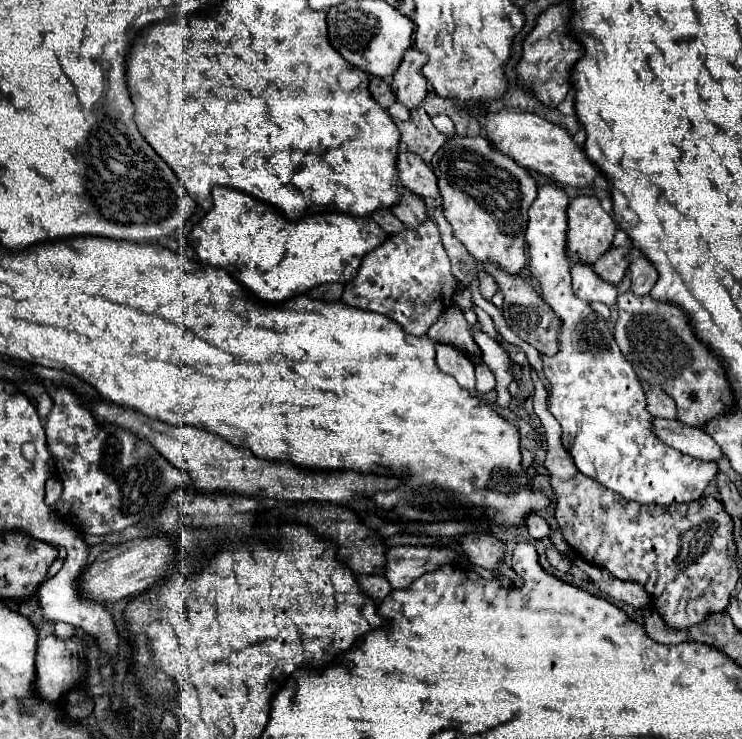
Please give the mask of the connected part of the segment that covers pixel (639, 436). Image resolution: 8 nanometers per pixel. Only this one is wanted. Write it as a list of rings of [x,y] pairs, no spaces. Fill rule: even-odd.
[[[553,184],[539,186],[539,196],[529,208],[529,226],[525,240],[529,244],[529,268],[533,276],[541,282],[543,300],[561,316],[563,320],[563,332],[561,332],[561,348],[557,356],[545,358],[543,366],[545,374],[551,384],[549,394],[549,412],[559,420],[563,428],[563,444],[565,450],[573,456],[575,466],[585,476],[601,482],[603,486],[615,490],[617,494],[625,496],[627,500],[635,500],[639,504],[655,502],[655,504],[681,504],[691,502],[699,496],[703,496],[705,486],[715,478],[717,464],[715,462],[703,462],[693,460],[691,456],[685,456],[661,440],[653,436],[651,430],[651,416],[645,410],[645,394],[639,384],[637,374],[633,372],[629,360],[621,356],[621,350],[617,348],[617,342],[613,340],[613,334],[607,328],[607,322],[601,316],[593,314],[593,308],[585,300],[577,300],[571,290],[571,274],[569,274],[569,258],[565,254],[565,204],[569,204],[567,194],[563,188]]]

